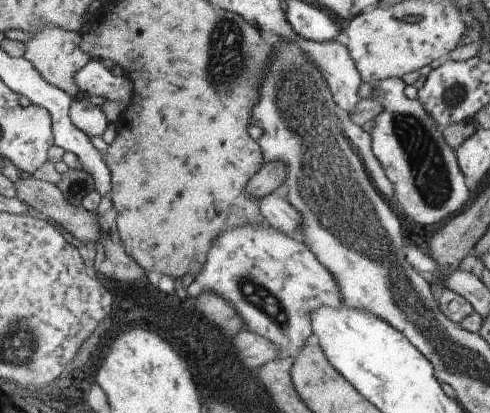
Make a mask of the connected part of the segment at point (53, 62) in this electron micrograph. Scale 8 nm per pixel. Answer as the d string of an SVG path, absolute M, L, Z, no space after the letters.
M47 23L38 30L32 31L32 36L25 43L24 57L37 68L37 72L44 80L74 98L81 95L73 84L74 74L91 60L89 55L81 50L81 41L81 32L70 31L54 23Z

